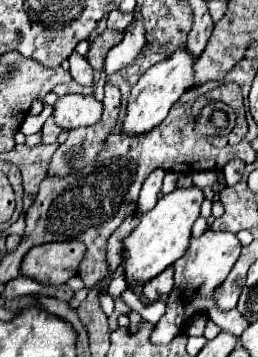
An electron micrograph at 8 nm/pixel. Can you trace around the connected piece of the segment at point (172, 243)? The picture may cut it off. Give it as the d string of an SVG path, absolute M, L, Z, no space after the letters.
M189 187L189 189L175 189L167 195L163 195L157 205L143 213L139 219L139 225L127 235L121 251L121 261L125 267L125 281L129 289L143 285L157 277L161 271L165 271L169 265L173 265L181 255L185 255L191 239L191 227L195 219L199 217L199 209L203 203L205 195L199 187Z

